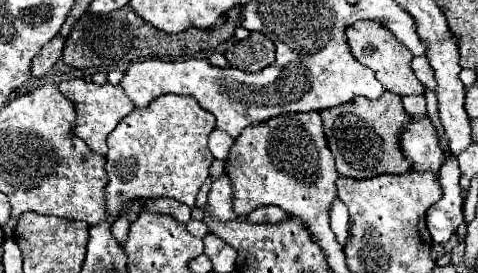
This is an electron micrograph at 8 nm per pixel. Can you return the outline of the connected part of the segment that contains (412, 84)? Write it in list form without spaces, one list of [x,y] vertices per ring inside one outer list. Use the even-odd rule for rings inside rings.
[[[356,21],[354,25],[350,25],[346,29],[346,37],[348,37],[348,45],[352,55],[366,67],[370,67],[376,73],[376,79],[384,85],[386,91],[392,91],[396,95],[424,95],[424,85],[420,85],[420,81],[414,75],[414,69],[410,65],[412,61],[412,53],[380,23],[376,21]]]

